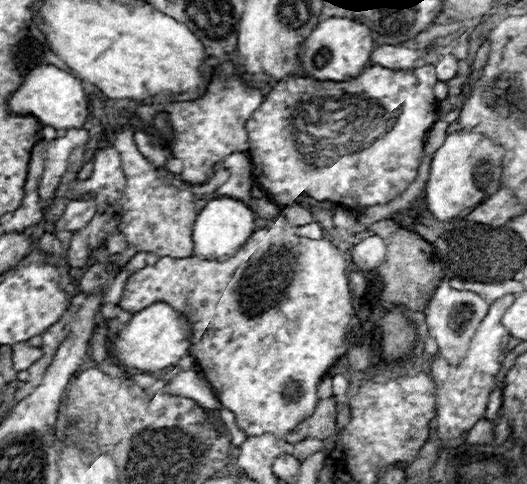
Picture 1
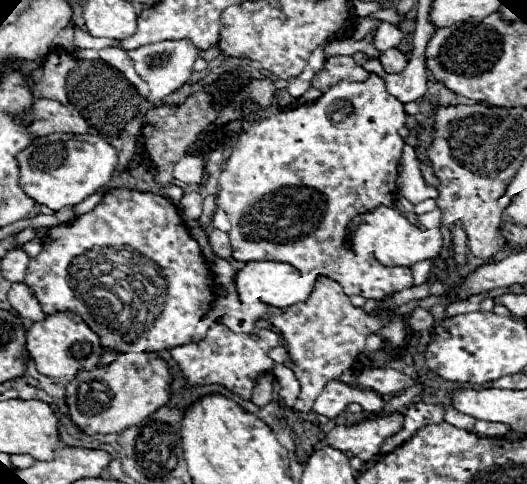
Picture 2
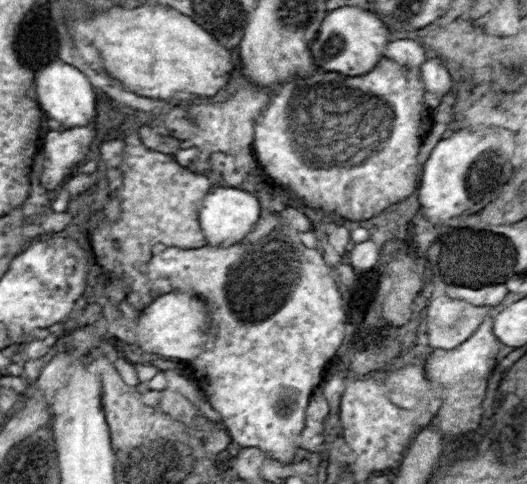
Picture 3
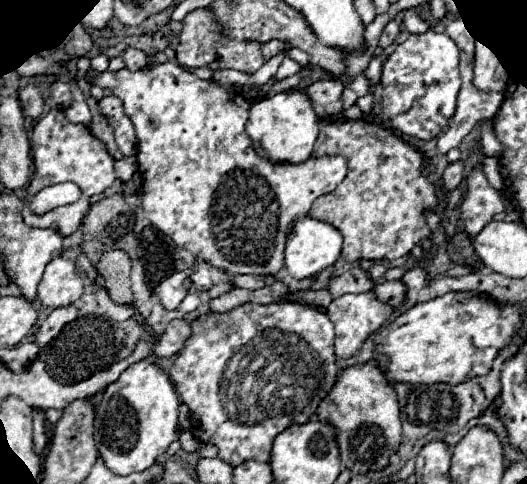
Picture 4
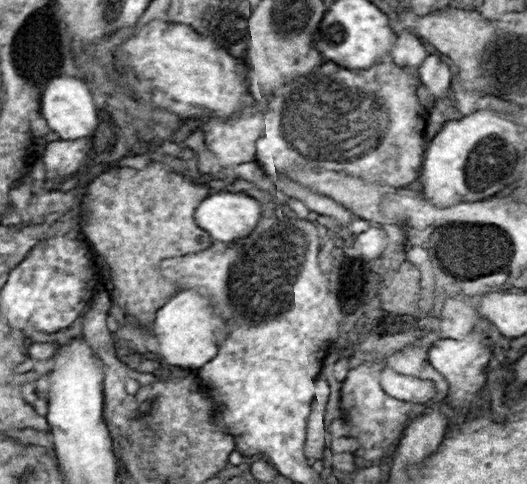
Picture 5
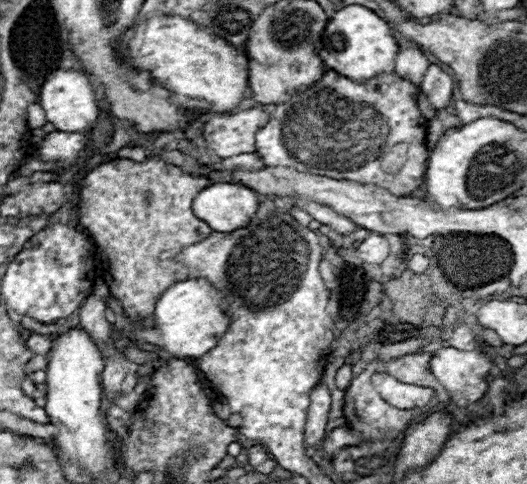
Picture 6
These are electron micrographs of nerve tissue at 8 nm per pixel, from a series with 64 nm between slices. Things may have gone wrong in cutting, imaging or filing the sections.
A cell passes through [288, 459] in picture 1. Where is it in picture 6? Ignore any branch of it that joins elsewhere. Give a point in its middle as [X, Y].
[257, 457]

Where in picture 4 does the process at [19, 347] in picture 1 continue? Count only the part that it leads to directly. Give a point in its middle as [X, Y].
[389, 32]

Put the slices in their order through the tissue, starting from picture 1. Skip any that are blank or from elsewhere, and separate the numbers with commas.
1, 2, 3, 4, 5, 6

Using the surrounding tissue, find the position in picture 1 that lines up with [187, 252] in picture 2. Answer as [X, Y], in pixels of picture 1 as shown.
[319, 186]

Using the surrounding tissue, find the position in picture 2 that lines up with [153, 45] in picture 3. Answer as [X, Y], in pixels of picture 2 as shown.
[230, 461]

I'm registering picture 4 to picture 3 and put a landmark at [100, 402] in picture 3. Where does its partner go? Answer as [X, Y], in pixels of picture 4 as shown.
[306, 17]

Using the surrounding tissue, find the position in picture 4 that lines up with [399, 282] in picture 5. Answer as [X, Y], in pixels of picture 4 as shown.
[123, 280]

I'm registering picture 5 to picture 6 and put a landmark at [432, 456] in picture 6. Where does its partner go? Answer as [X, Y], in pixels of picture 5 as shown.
[431, 447]

